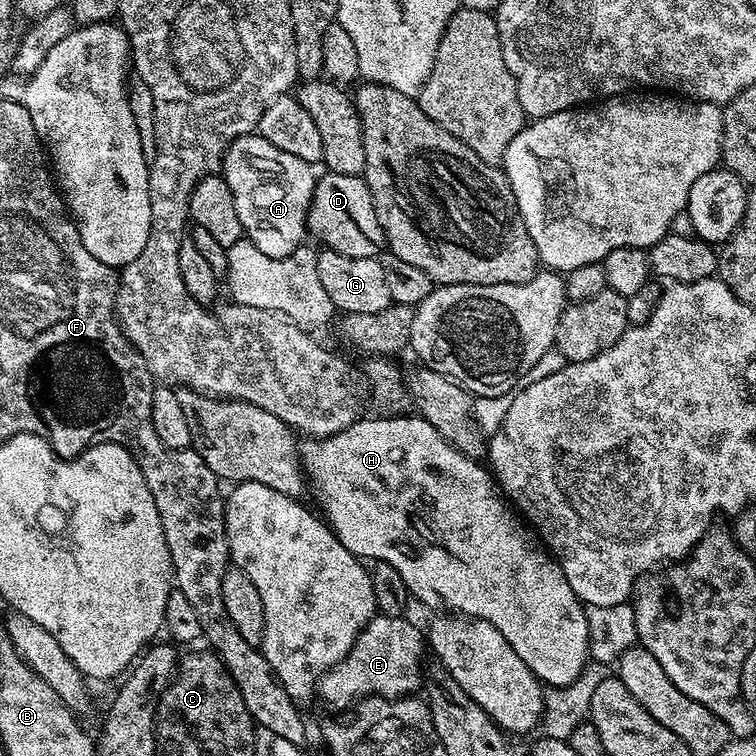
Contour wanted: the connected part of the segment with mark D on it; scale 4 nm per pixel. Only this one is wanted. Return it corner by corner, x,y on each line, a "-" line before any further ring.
325,171
317,179
312,201
308,207
307,235
321,240
324,248
334,250
346,258
371,260
385,251
384,231
378,226
374,214
374,200
366,186
363,175
351,176

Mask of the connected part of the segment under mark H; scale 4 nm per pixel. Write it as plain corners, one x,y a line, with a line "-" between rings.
384,414
381,415
384,416
381,420
361,418
338,434
323,438
308,438
299,445
300,467
304,469
307,487
316,495
316,500
320,503
319,511
323,519
338,538
338,542
346,546
346,550
350,550
365,561
381,560
394,566
394,570
402,574
402,582
406,582
409,597
413,601
421,600
428,608
444,607
440,609
465,618
490,622
490,626
494,626
494,630
498,630
498,634
502,634
502,638
506,638
506,642
514,646
514,654
518,654
518,658
526,662
526,666
536,675
541,685
549,689
570,686
583,674
590,660
587,616
585,605
581,604
574,590
570,590
570,582
566,582
566,574
562,574
560,564
552,559
542,547
541,541
526,527
525,521
513,511
509,501
502,495
491,471
483,463
471,460
469,456
463,456
454,446
450,446
450,442
446,442
446,438
442,438
442,434
438,434
438,430
434,430
434,426
430,426
430,422
426,422
421,416
404,415

